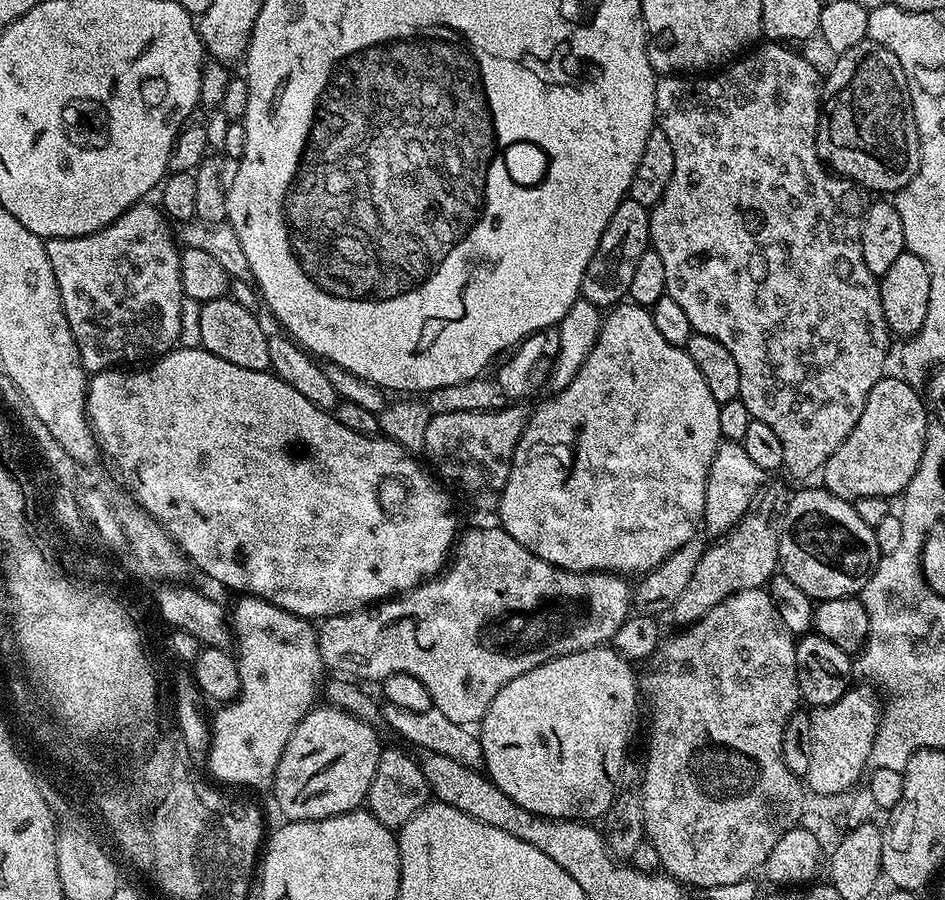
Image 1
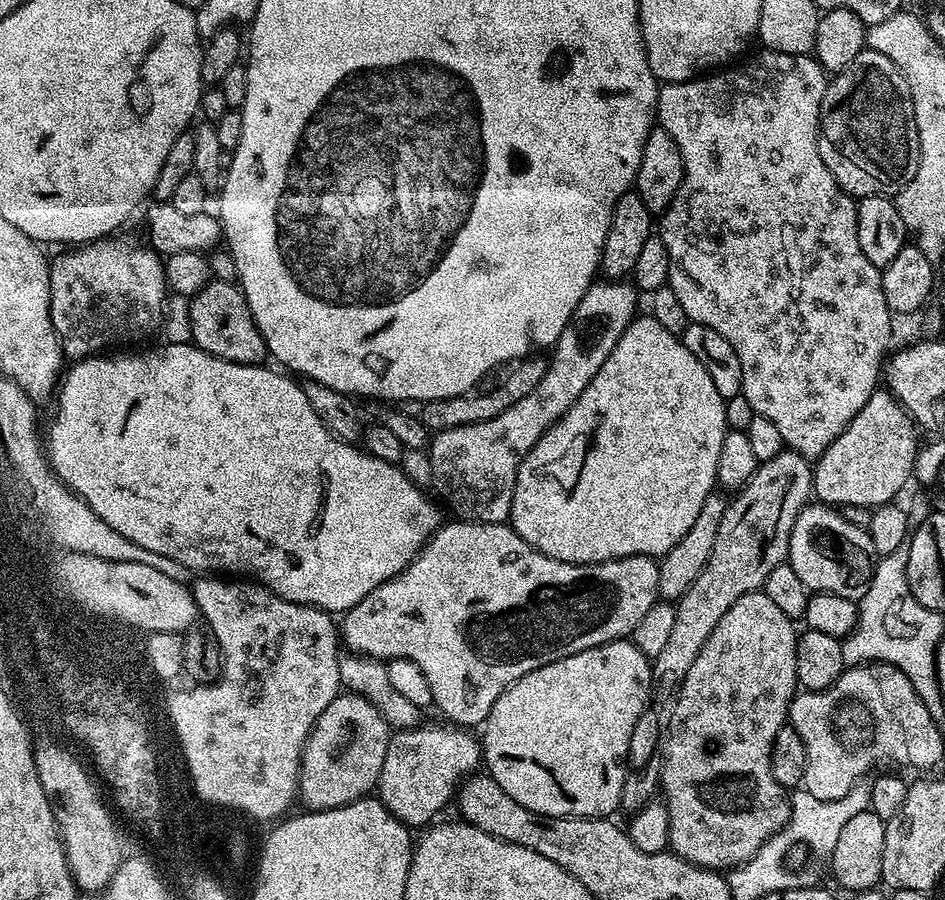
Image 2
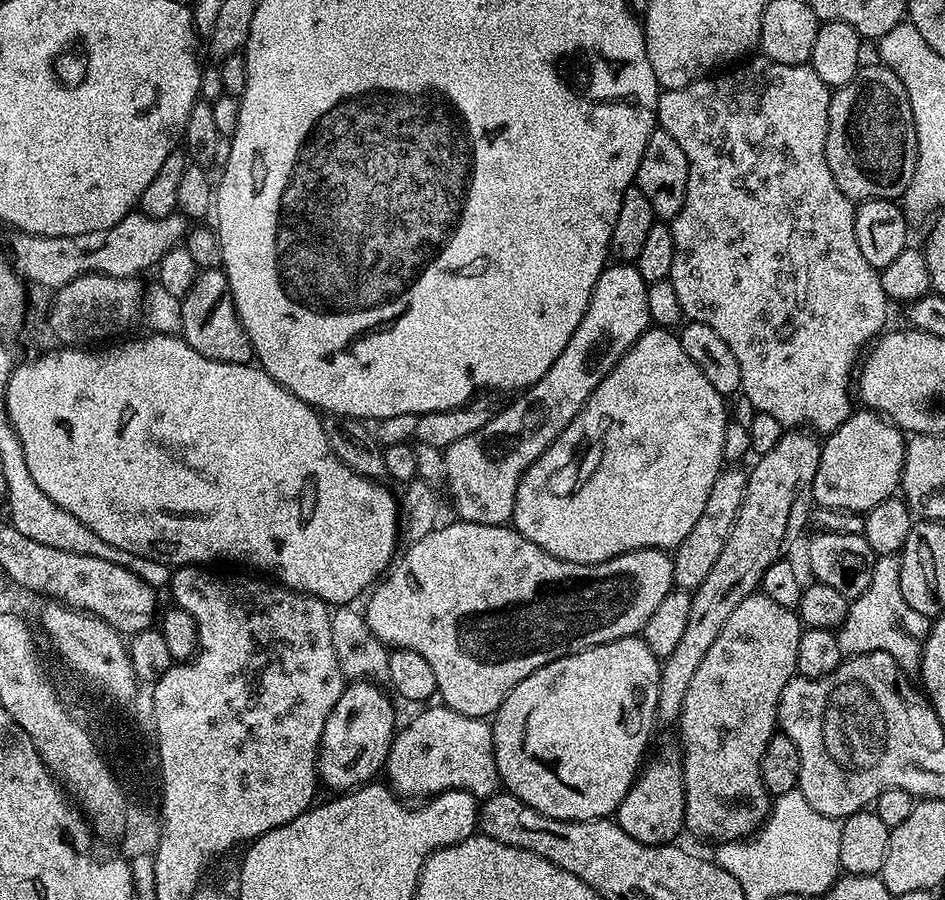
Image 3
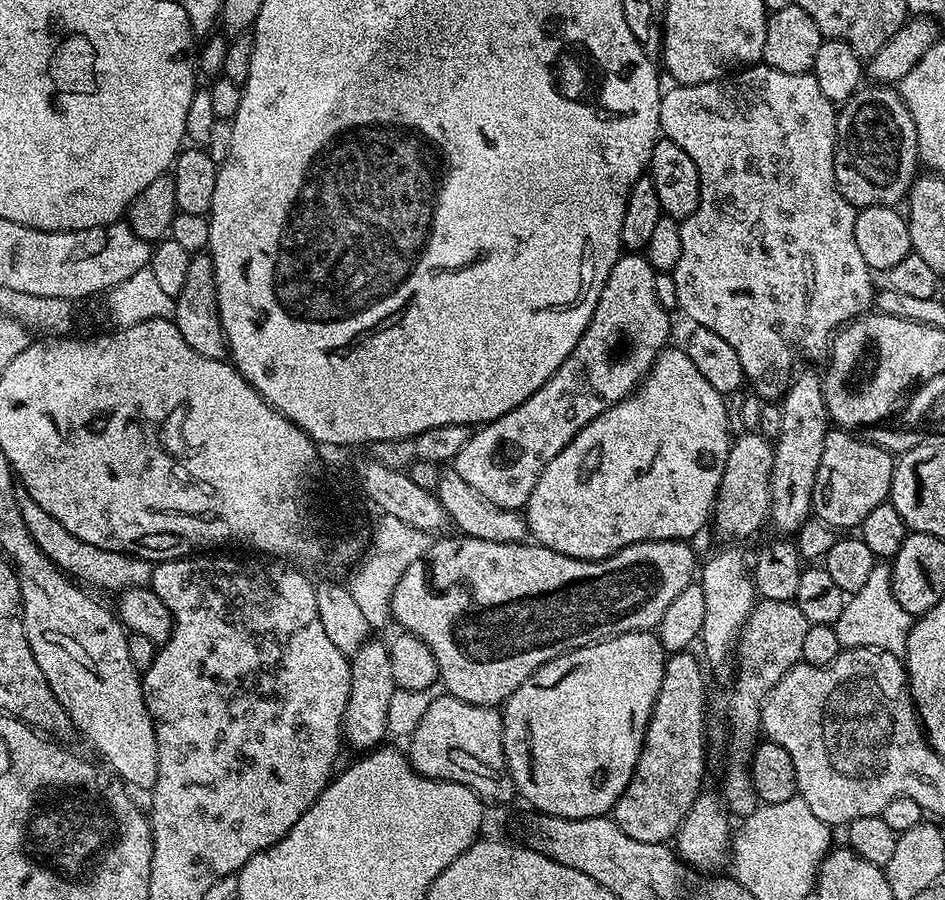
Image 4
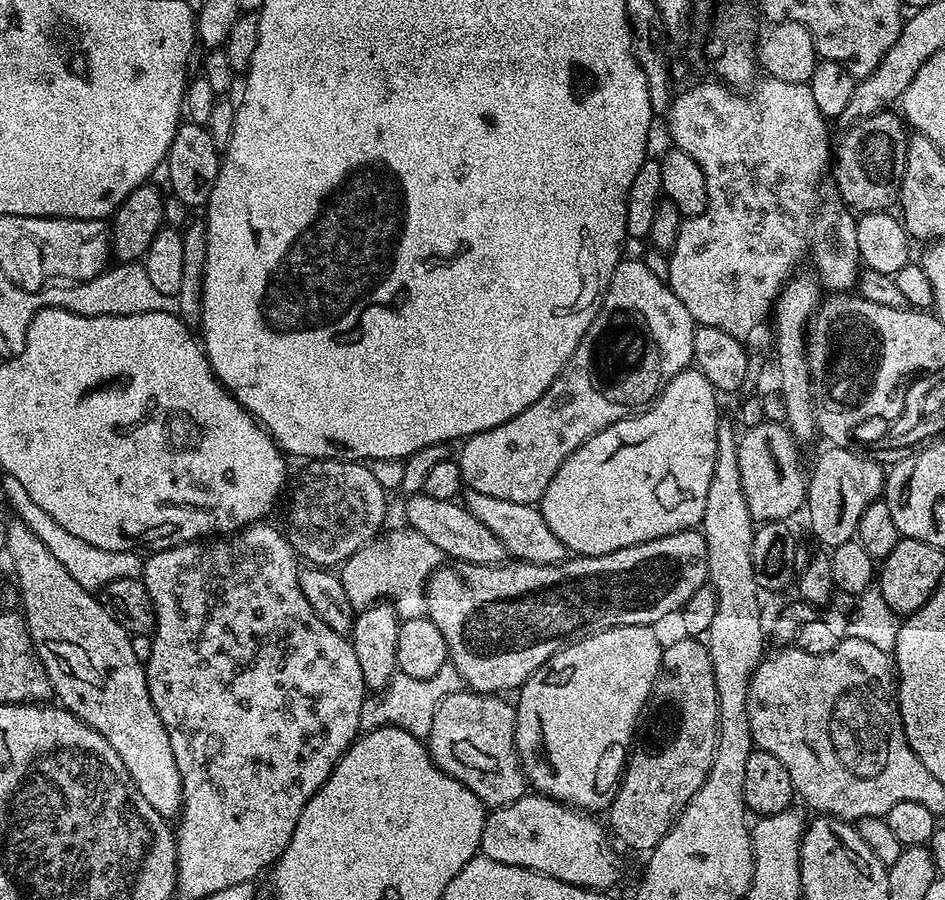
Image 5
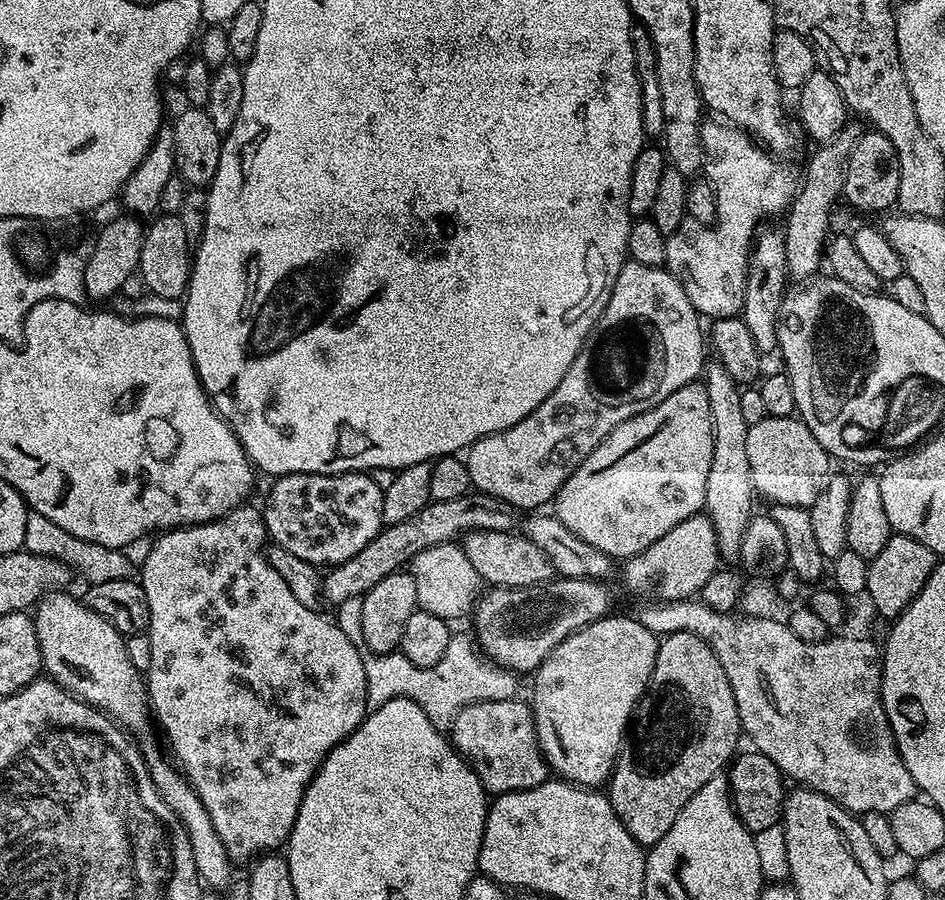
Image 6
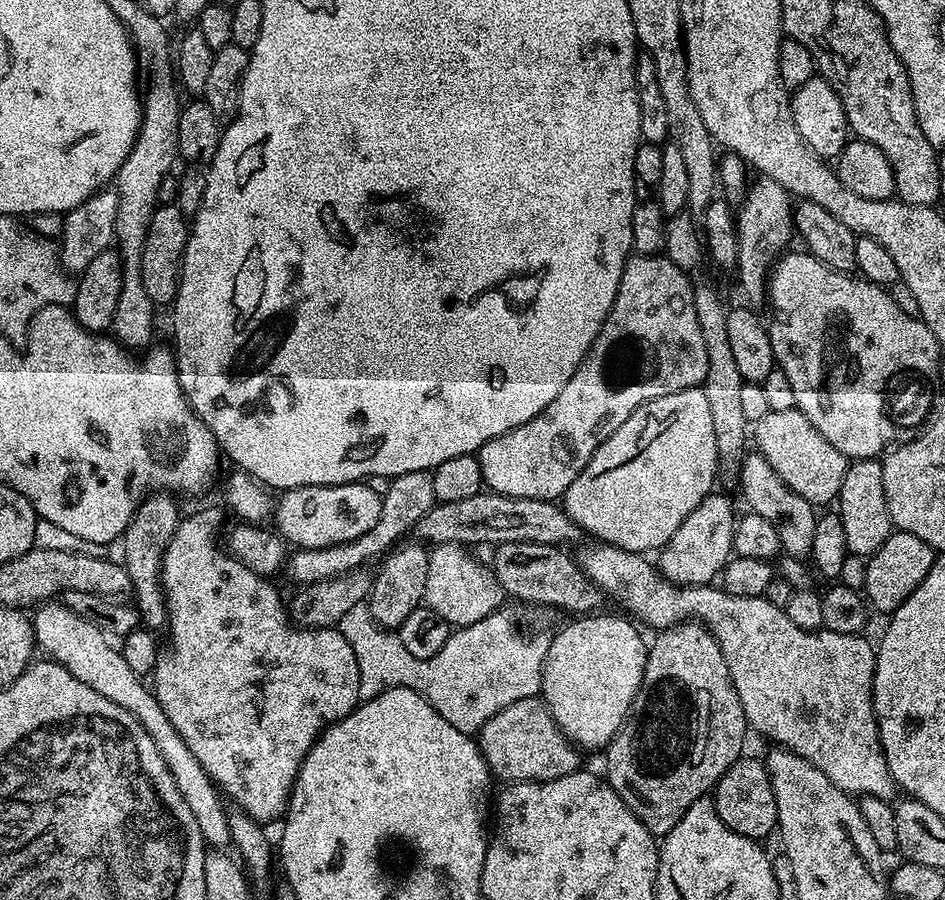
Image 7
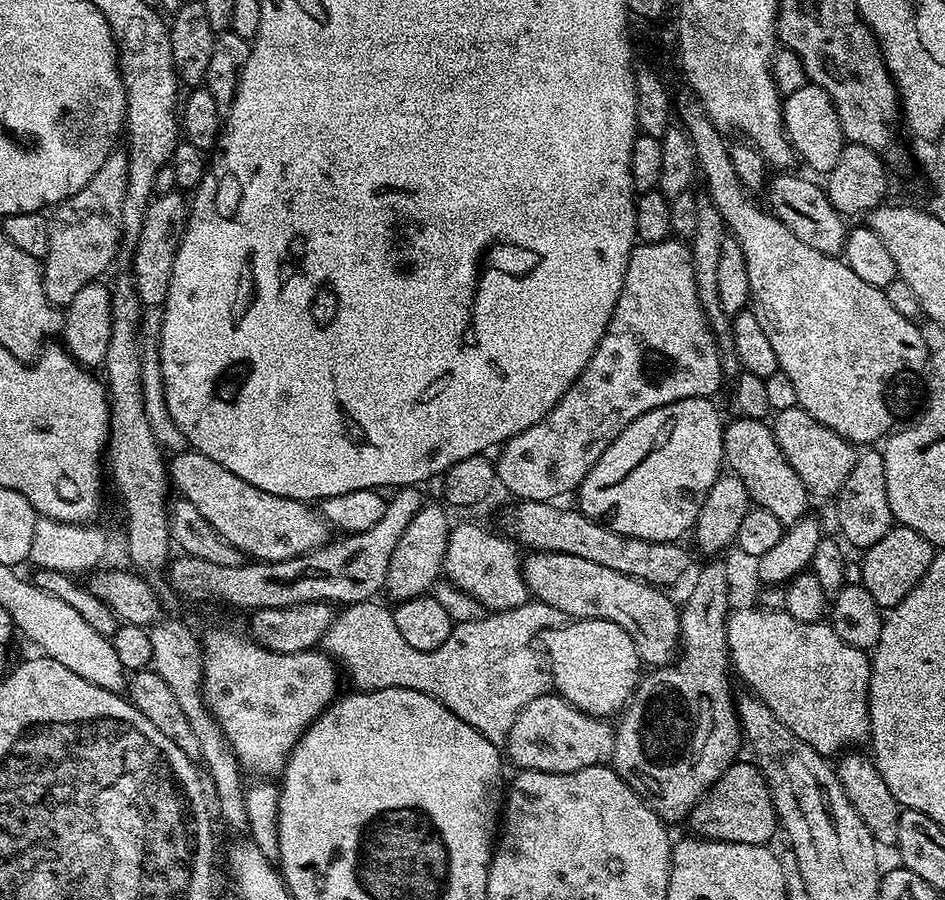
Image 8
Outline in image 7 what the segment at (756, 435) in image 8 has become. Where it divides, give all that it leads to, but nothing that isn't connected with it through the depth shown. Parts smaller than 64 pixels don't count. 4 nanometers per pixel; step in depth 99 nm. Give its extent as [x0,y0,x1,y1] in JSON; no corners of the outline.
[739,450,818,557]

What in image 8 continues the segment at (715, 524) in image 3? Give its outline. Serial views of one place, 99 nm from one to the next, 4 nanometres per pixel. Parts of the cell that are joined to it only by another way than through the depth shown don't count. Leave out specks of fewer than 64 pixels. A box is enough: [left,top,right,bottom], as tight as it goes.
[770,406,858,497]

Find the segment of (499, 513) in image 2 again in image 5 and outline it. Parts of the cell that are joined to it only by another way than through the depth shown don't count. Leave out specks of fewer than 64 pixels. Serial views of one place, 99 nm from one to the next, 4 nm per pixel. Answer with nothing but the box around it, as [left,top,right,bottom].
[458,259,697,505]

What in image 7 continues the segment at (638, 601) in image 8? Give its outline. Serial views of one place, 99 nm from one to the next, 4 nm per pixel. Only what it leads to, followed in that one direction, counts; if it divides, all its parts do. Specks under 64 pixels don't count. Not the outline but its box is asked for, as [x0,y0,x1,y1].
[492,542,604,614]

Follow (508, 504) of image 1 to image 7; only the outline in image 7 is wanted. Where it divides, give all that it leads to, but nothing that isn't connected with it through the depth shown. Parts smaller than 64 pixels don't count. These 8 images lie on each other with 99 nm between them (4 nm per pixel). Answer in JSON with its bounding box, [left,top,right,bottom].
[562,387,718,554]

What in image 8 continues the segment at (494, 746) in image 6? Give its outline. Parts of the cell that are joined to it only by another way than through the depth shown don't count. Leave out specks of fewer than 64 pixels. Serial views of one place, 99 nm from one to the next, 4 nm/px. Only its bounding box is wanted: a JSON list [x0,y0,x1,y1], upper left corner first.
[506,694,616,774]

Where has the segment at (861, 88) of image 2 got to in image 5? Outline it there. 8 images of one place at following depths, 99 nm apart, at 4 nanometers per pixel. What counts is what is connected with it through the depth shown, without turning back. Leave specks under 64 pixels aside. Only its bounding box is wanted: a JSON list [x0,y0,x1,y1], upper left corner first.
[835,110,909,213]

